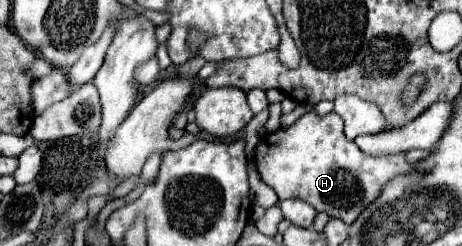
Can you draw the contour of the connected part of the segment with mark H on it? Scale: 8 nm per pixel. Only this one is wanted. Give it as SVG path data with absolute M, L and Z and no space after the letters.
M314 111L304 113L294 125L282 127L266 137L256 147L258 155L258 173L266 185L270 185L278 199L302 199L310 203L316 211L324 211L330 217L342 219L346 225L352 225L356 217L370 205L370 201L376 201L380 195L380 189L392 181L398 175L408 175L414 171L414 165L406 161L406 153L392 153L386 157L372 157L368 153L362 153L354 141L348 141L342 131L342 123L338 123L336 113L328 113L324 117L316 115Z

